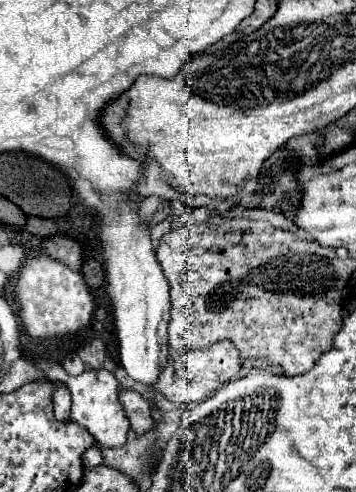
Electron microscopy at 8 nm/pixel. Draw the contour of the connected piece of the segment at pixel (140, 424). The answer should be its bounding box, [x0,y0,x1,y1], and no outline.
[120,391,156,435]

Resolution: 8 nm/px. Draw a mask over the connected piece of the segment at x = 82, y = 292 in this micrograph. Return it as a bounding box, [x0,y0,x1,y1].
[16,255,94,339]

